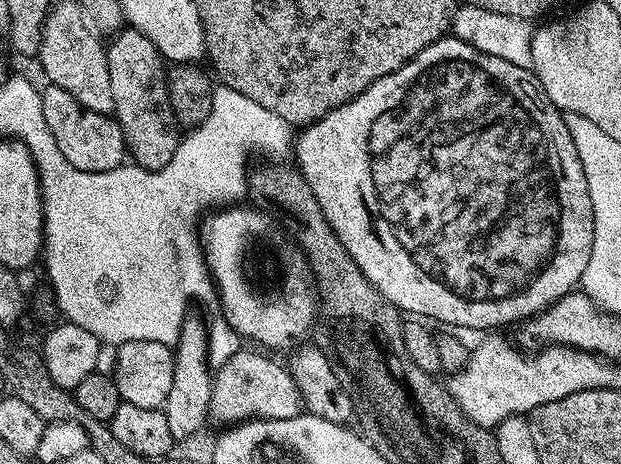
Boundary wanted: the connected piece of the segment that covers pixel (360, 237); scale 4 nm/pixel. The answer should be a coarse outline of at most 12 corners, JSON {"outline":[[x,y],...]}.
{"outline":[[448,34],[294,163],[400,313],[580,287],[593,202],[531,68]]}

